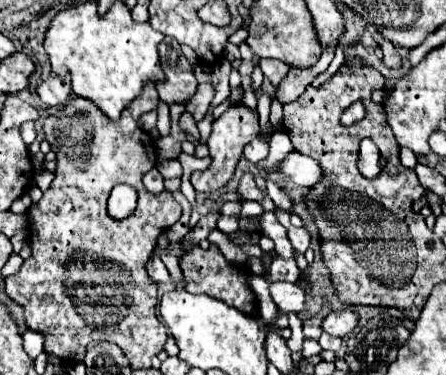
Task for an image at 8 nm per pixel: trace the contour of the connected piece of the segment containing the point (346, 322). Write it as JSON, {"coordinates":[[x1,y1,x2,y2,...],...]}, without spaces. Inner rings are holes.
{"coordinates":[[349,308,339,310,339,312,331,312,323,320,323,330,333,336,341,336,341,338,349,338,357,326,359,326,359,316]]}

